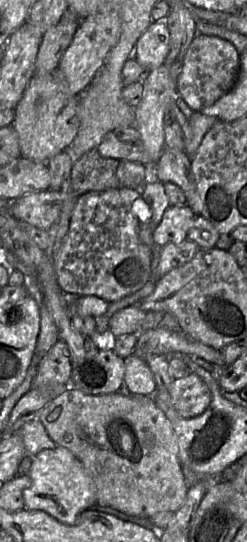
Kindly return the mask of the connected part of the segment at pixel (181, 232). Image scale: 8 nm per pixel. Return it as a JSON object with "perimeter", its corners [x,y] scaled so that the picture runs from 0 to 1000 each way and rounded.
{"perimeter":[[[688,378],[660,393],[652,410],[619,430],[628,450],[660,454],[684,446],[721,448],[761,439],[789,393],[761,378]]]}

